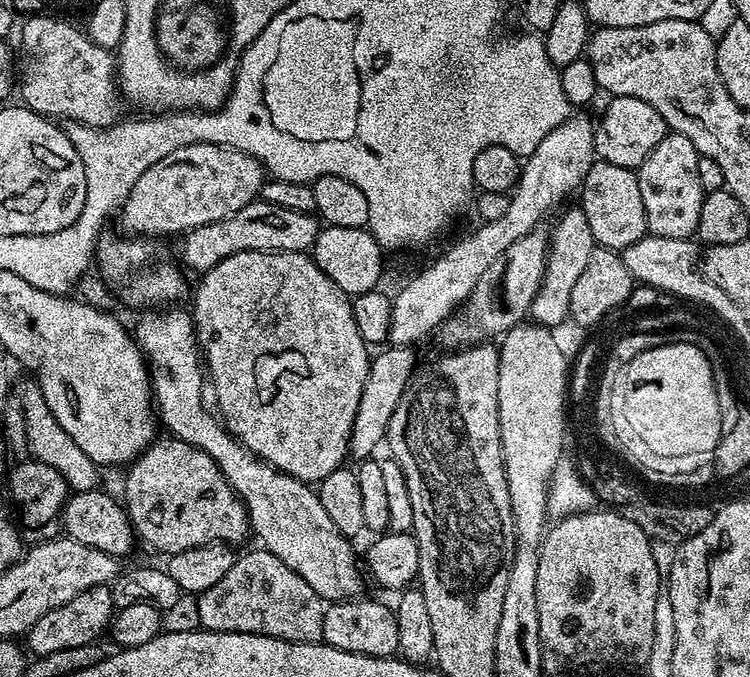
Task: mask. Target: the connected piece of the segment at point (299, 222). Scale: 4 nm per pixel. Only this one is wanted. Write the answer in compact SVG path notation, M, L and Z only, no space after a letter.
M257 198L231 217L185 231L179 259L189 273L203 274L218 266L220 260L239 252L308 252L314 246L321 227L321 221L313 213L286 210Z

